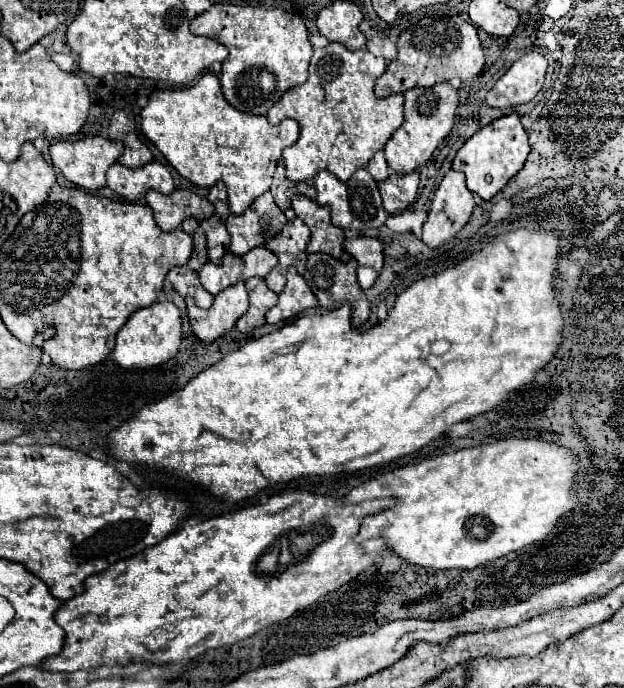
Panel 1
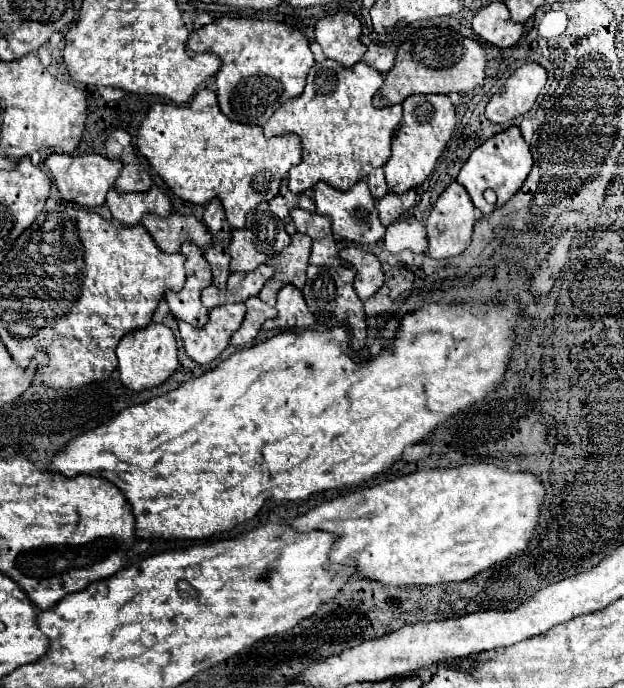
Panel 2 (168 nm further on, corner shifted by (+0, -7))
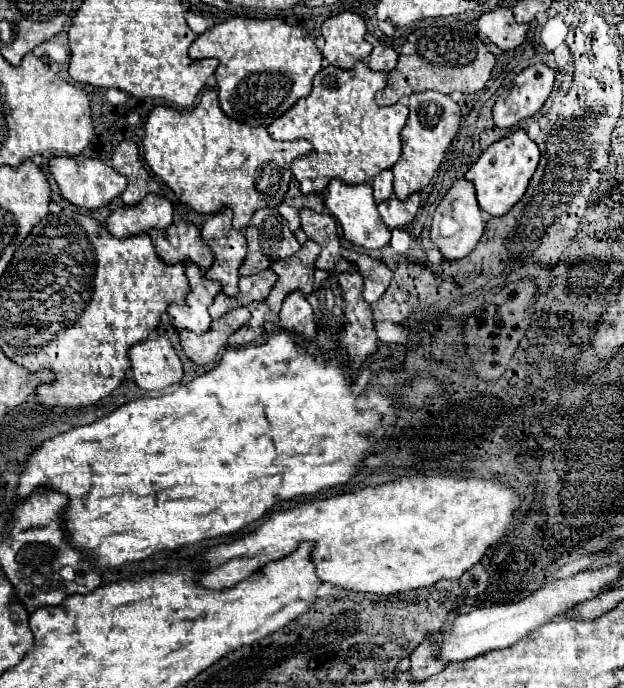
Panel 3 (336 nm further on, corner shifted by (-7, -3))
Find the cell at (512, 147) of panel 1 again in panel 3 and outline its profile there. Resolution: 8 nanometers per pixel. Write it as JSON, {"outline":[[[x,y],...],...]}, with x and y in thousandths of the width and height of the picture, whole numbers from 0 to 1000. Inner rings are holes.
{"outline":[[[827,189],[817,198],[779,215],[769,224],[769,230],[760,235],[760,241],[747,250],[747,262],[756,265],[763,273],[769,302],[785,314],[808,314],[840,285],[846,265],[859,250],[862,230],[865,230],[865,218],[840,189]]]}

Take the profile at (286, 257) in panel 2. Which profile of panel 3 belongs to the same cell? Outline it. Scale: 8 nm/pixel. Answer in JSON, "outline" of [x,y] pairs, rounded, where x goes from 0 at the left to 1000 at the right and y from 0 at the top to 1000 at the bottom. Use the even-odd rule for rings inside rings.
{"outline":[[[494,349],[474,372],[436,384],[436,392],[446,398],[446,410],[439,413],[433,430],[426,433],[426,442],[439,456],[449,453],[452,439],[465,424],[471,422],[481,422],[484,427],[500,424],[503,381],[510,369],[513,369],[513,358],[506,358],[503,349]]]}

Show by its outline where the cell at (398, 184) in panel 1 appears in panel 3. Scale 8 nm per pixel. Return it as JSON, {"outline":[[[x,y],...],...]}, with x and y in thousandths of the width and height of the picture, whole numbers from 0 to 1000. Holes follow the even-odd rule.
{"outline":[[[660,282],[651,291],[638,291],[635,285],[628,285],[625,291],[615,291],[606,297],[606,308],[612,314],[612,323],[631,334],[631,331],[647,331],[651,326],[657,326],[670,308],[670,297],[673,297],[673,285]]]}

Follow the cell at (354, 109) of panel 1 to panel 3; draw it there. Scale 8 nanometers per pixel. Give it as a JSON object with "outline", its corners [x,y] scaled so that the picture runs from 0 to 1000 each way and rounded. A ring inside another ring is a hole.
{"outline":[[[571,90],[564,102],[522,96],[506,108],[497,140],[481,142],[429,183],[439,203],[487,201],[503,212],[494,227],[481,227],[468,235],[468,253],[484,282],[513,282],[532,259],[545,259],[558,267],[593,265],[612,247],[638,235],[644,224],[641,189],[651,180],[654,154],[603,154],[599,137],[615,125],[619,108],[593,102],[587,90]]]}

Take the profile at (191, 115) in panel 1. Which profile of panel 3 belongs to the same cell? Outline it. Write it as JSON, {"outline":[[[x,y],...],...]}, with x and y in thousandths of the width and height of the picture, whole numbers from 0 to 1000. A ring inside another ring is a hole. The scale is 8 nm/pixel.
{"outline":[[[330,131],[317,154],[304,160],[279,160],[269,154],[253,154],[237,166],[234,195],[228,203],[231,233],[244,244],[244,250],[276,273],[276,279],[311,308],[317,311],[346,311],[353,302],[369,302],[375,308],[375,331],[388,334],[397,328],[404,311],[417,302],[446,299],[462,279],[462,267],[468,259],[465,238],[471,230],[487,227],[500,218],[494,203],[468,203],[468,206],[442,206],[433,201],[423,183],[394,183],[365,172],[349,154],[349,134]]]}

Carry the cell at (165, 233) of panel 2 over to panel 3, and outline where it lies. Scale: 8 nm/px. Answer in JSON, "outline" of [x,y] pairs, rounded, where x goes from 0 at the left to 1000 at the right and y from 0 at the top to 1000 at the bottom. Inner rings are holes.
{"outline":[[[298,326],[298,340],[282,337],[282,328],[272,328],[269,334],[240,334],[237,340],[260,381],[288,384],[304,378],[327,395],[340,387],[343,372],[311,326]]]}

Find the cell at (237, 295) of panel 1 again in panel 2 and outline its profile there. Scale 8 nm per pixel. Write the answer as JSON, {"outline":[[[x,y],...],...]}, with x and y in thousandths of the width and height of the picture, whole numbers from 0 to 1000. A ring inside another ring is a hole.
{"outline":[[[361,442],[335,453],[335,468],[325,477],[309,477],[309,471],[287,465],[290,494],[303,520],[316,529],[341,526],[367,503],[367,491],[386,474],[389,459],[393,442]]]}

